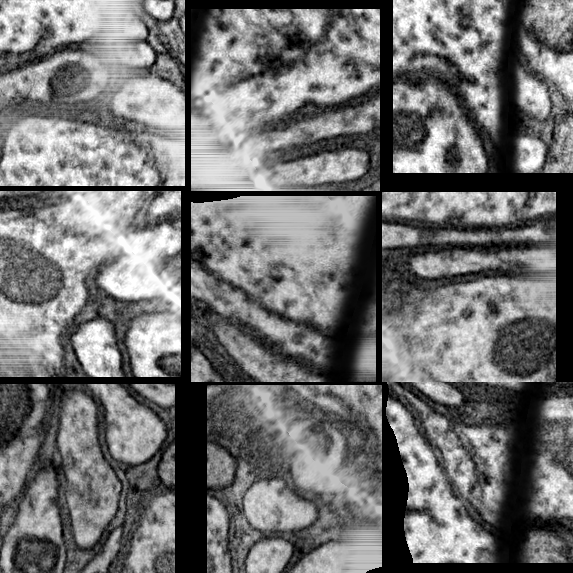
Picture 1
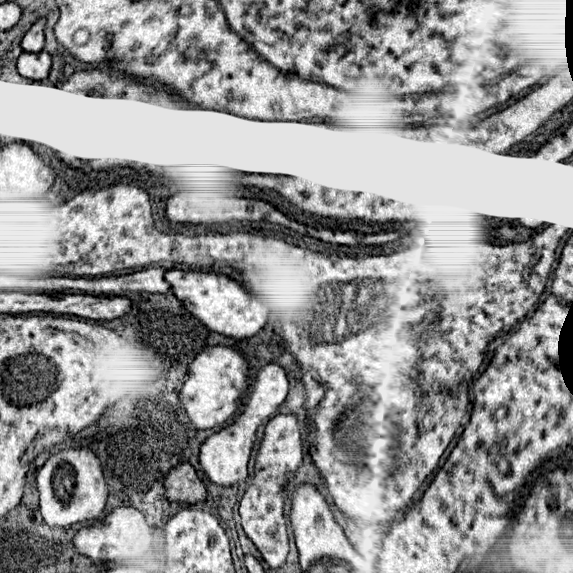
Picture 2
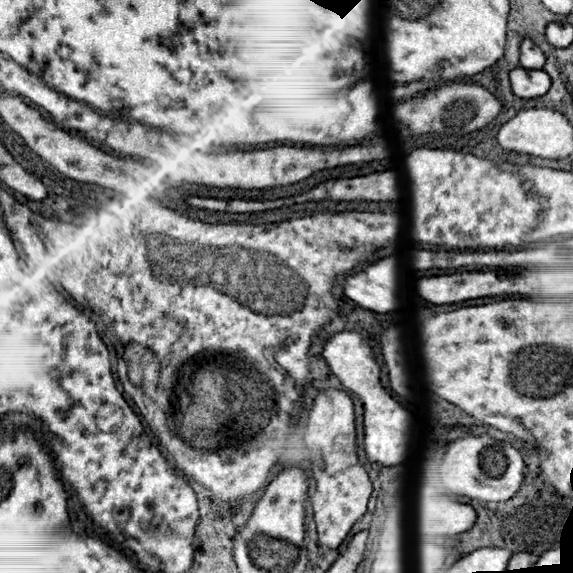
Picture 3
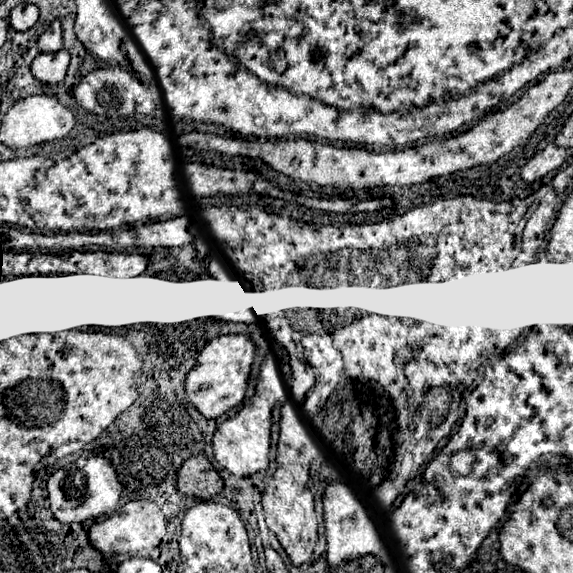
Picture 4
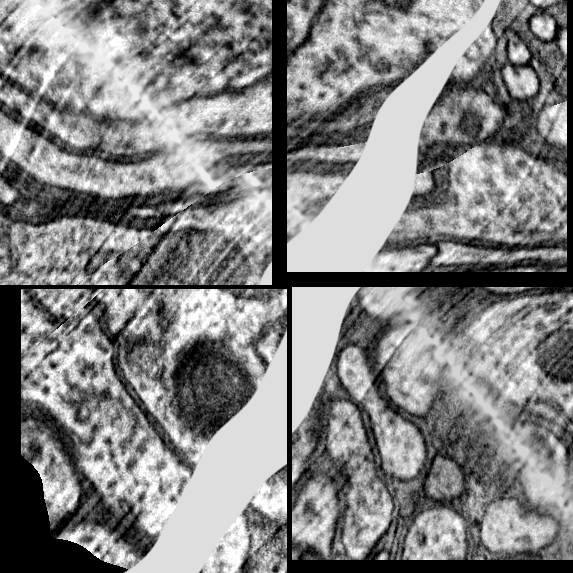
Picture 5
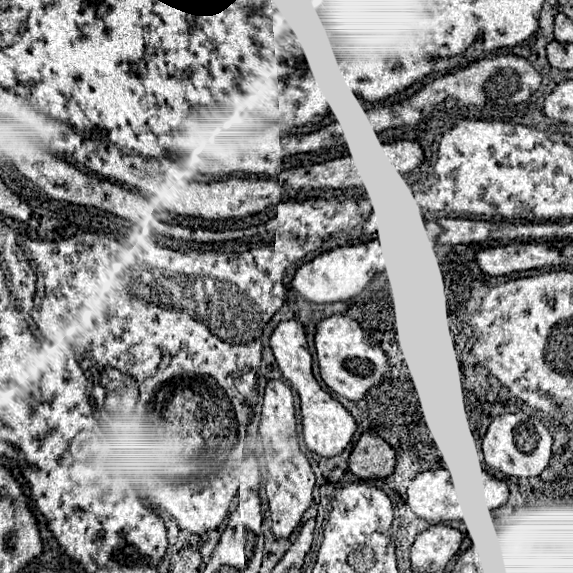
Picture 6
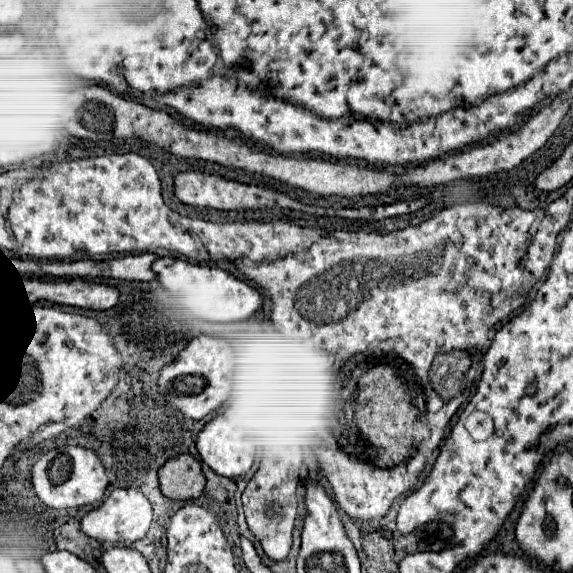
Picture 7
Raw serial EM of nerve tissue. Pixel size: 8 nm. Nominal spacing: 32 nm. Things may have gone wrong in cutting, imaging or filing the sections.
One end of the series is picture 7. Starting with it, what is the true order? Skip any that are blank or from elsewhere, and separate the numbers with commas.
7, 1, 6, 3, 4, 5, 2

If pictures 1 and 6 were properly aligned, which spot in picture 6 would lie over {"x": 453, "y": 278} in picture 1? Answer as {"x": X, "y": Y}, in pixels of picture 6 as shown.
{"x": 518, "y": 274}

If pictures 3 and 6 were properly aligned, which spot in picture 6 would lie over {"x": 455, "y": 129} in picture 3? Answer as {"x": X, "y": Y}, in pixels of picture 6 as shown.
{"x": 501, "y": 101}

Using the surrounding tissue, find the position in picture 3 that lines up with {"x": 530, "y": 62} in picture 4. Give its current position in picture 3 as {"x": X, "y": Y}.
{"x": 36, "y": 84}

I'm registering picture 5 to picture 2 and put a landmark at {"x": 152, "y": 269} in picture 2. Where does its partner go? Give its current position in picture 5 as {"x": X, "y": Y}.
{"x": 450, "y": 242}

